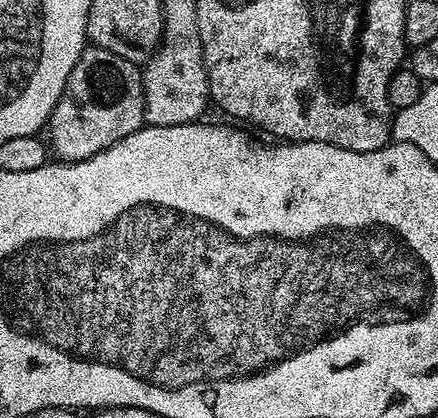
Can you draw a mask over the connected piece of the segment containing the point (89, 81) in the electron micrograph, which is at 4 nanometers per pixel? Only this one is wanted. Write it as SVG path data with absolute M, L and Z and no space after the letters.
M87 46L47 125L47 144L58 161L74 164L91 158L146 127L142 69L111 50Z

